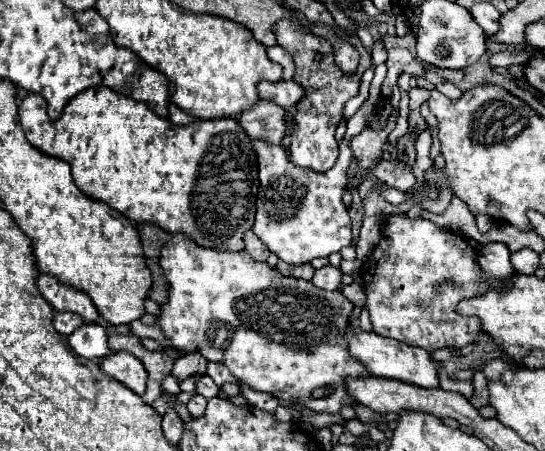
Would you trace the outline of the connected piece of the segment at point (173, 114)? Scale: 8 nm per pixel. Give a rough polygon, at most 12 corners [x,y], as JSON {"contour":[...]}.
{"contour":[[170,105],[170,121],[174,125],[192,123],[194,117]]}

